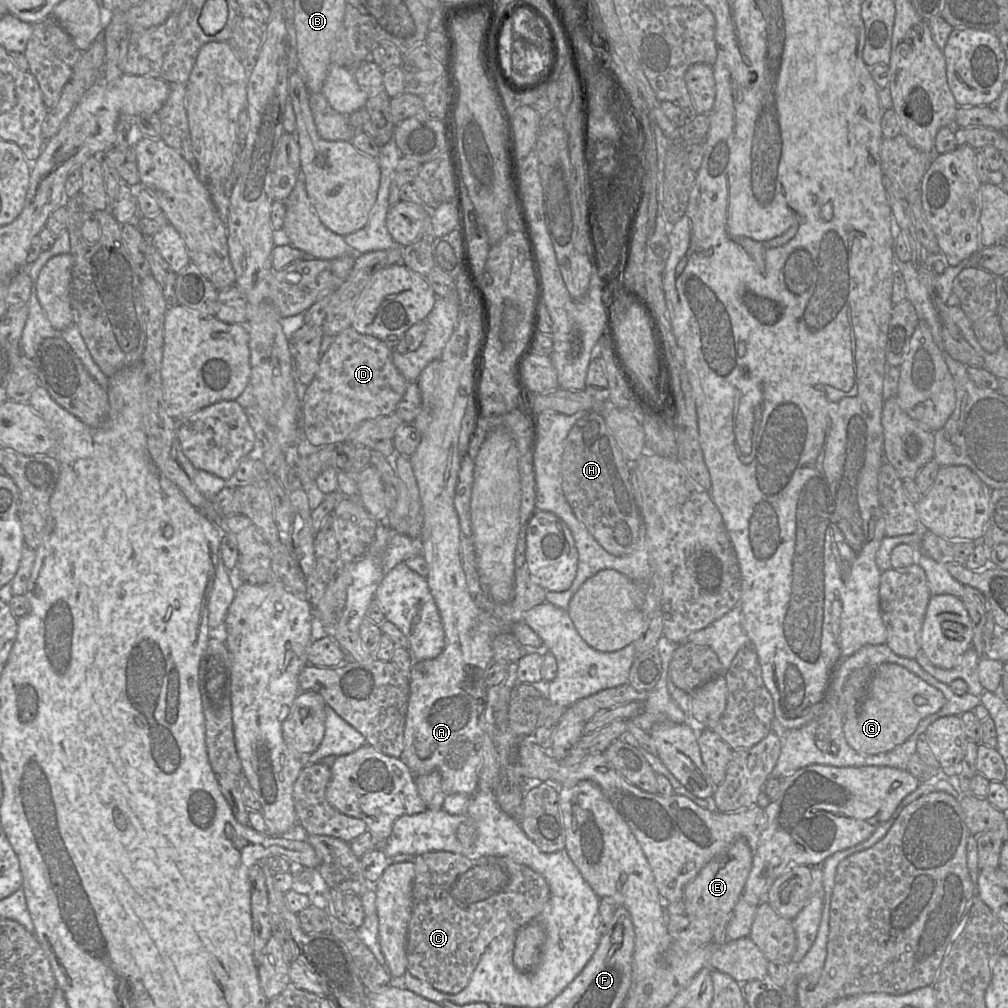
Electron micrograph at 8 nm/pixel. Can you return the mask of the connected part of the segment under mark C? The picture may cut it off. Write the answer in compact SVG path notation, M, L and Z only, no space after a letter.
M447 851L428 852L413 858L413 909L408 930L407 971L434 989L446 993L461 992L471 979L488 945L503 934L516 933L547 908L549 886L539 873L507 857L469 858Z

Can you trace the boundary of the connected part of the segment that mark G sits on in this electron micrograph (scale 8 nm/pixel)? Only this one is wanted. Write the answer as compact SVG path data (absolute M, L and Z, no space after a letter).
M883 663L874 669L866 694L851 718L845 718L843 733L848 745L863 754L888 752L904 743L925 717L938 712L945 704L941 691L906 668Z

